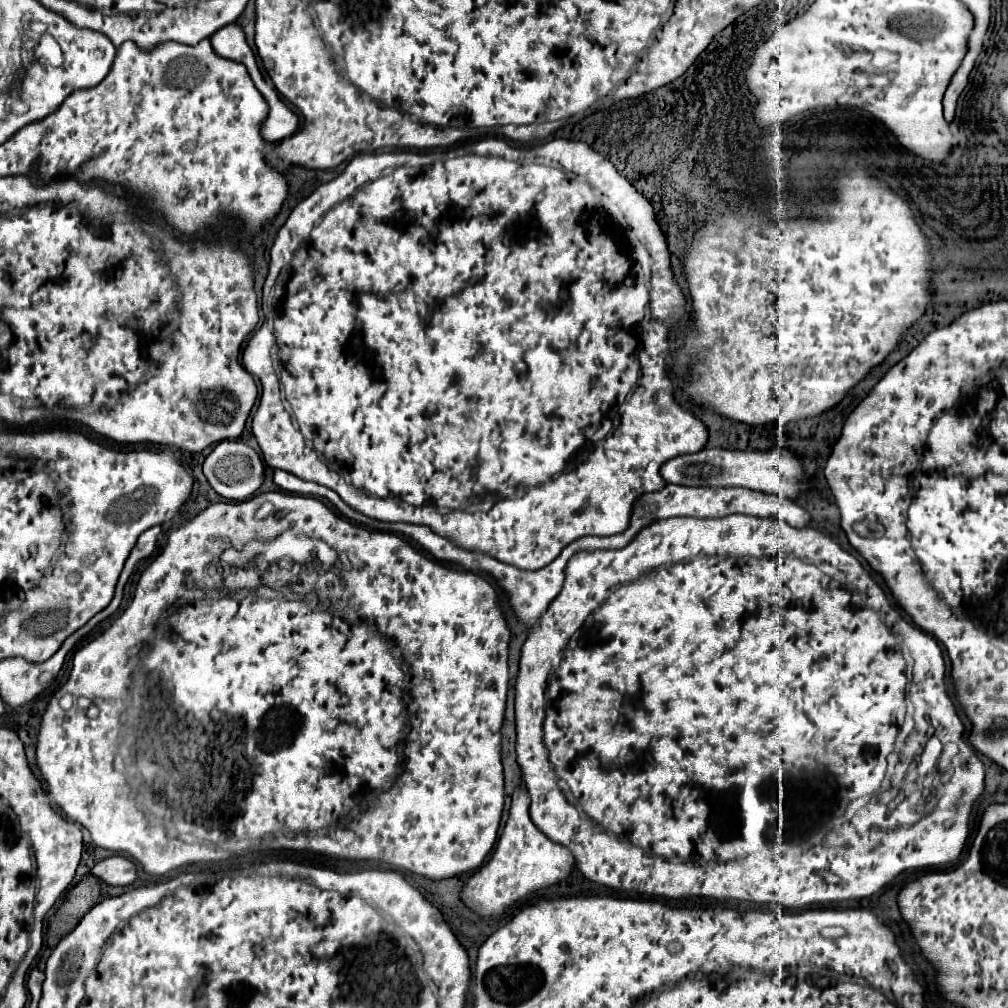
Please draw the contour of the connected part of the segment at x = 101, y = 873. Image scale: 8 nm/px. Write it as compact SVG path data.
M118 854L100 860L90 872L110 886L128 886L136 880L136 866Z

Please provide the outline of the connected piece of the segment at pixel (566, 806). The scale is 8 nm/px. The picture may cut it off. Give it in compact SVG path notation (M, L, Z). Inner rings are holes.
M730 514L730 516L724 516L724 518L668 518L668 520L656 520L656 522L652 522L652 524L650 524L650 526L646 526L646 528L642 528L642 530L640 530L640 532L638 532L638 534L636 534L636 536L634 536L634 540L632 540L632 542L630 542L630 544L628 544L628 546L624 546L624 548L618 548L618 550L594 550L594 552L590 552L590 550L580 550L580 552L576 552L576 554L574 554L574 556L572 556L572 558L570 558L570 562L568 562L568 566L566 566L566 580L564 580L564 588L562 588L562 590L560 590L560 594L558 594L558 596L556 596L556 598L554 598L554 600L552 600L552 602L550 602L550 604L548 604L548 608L546 608L546 612L544 612L544 614L542 614L542 616L540 616L540 618L538 618L538 622L536 622L536 624L538 624L538 626L536 626L536 628L532 628L532 632L530 632L530 636L528 636L528 638L526 638L526 642L524 642L524 646L522 646L522 654L520 654L520 672L518 672L518 680L516 680L516 760L518 760L518 764L520 764L520 768L522 768L522 782L524 782L524 786L526 786L526 790L528 790L528 794L530 794L530 818L532 818L532 822L534 822L534 824L536 824L536 826L538 826L538 828L540 828L540 830L542 830L542 832L544 832L544 834L546 834L546 836L548 836L548 838L550 838L550 840L552 840L552 842L558 842L558 844L562 844L562 846L566 846L566 848L568 848L568 850L570 850L570 852L572 852L572 856L574 856L574 860L576 860L576 868L578 868L578 870L580 870L580 872L582 872L582 876L584 876L584 878L588 878L588 880L592 880L592 882L596 882L596 884L604 884L604 886L610 886L610 888L616 888L616 890L626 890L626 892L638 892L638 894L648 894L648 896L660 896L660 898L668 898L668 900L690 900L690 898L706 898L706 900L714 900L714 902L728 902L728 900L738 900L738 902L746 902L746 901L747 901L747 902L753 902L753 903L756 903L756 904L759 904L759 905L763 905L763 904L778 904L778 905L781 905L781 906L783 906L783 907L785 907L785 908L786 908L786 909L804 909L804 908L807 908L807 907L809 907L809 906L810 906L810 905L814 905L814 904L824 904L824 902L840 902L840 900L858 900L858 898L868 898L868 896L872 896L872 894L876 894L876 892L878 892L878 890L880 890L880 888L884 888L884 886L886 886L886 884L888 884L888 883L889 883L889 882L890 882L890 880L894 880L894 878L896 878L896 876L898 876L898 874L902 874L902 872L904 872L904 871L907 871L907 870L914 870L914 869L926 869L926 868L928 868L928 866L946 866L946 865L947 865L947 866L951 866L951 865L954 865L954 864L956 864L956 863L957 863L957 862L958 862L958 859L959 859L959 857L960 857L960 855L961 855L961 852L962 852L962 848L964 848L964 842L966 842L966 838L968 838L968 832L970 832L970 812L972 812L972 806L974 806L974 802L976 802L976 800L978 800L978 798L980 798L980 796L982 796L982 792L984 792L984 778L986 778L986 768L984 768L984 764L982 764L982 760L980 760L980 758L978 758L978 754L976 754L976 750L974 750L974 748L972 748L972 744L970 744L970 742L968 742L968 738L966 738L966 734L964 734L964 724L962 724L962 720L960 720L960 716L958 716L958 712L956 712L956 708L954 708L954 702L952 702L952 698L950 698L950 692L948 692L948 684L946 684L946 664L944 664L944 658L942 658L942 650L940 650L940 646L938 646L938 642L936 642L936 640L934 640L934 638L932 638L932 636L930 636L930 634L926 634L926 632L924 632L924 630L920 630L920 628L916 628L916 626L912 626L912 624L910 624L910 622L908 622L908 620L906 620L906 616L903 616L903 615L902 615L902 613L901 613L901 611L900 611L900 610L899 610L899 608L898 608L898 607L897 607L897 606L892 606L892 602L890 602L890 600L888 600L888 596L886 596L886 594L884 594L884 590L882 590L882 588L880 588L880 586L878 586L878 584L876 584L876 582L874 582L874 578L872 578L872 576L871 576L871 574L870 574L870 572L868 572L868 571L867 571L867 570L865 570L865 569L864 569L864 568L863 568L863 566L862 566L862 565L861 565L861 563L860 563L860 562L858 562L858 560L856 560L856 558L854 558L854 556L852 556L852 554L850 554L850 552L846 552L846 550L842 550L842 548L840 548L840 546L838 546L838 544L836 544L836 542L834 542L834 540L832 540L832 538L830 538L830 536L828 536L828 534L824 534L824 532L820 532L820 530L818 530L818 528L794 528L794 526L790 526L790 524L788 524L788 522L784 522L784 520L780 520L780 518L756 518L756 516L746 516L746 514ZM588 614L590 614L590 615L589 615L589 616L591 616L591 615L592 615L592 620L594 620L594 622L586 622L586 624L584 624L584 626L582 626L582 624L583 624L583 623L584 623L584 622L585 622L585 620L586 620L586 618L588 618L588 617L589 617L589 616L588 616ZM556 665L558 665L558 670L556 670L556 672L554 672L554 676L552 676L552 680L550 680L550 686L548 686L548 706L546 706L546 680L548 680L548 676L550 676L550 674L551 674L551 670L552 670L552 668L554 668L554 667L555 667L555 666L556 666ZM911 730L912 730L912 734L910 734L910 736L908 736L908 748L906 748L906 752L904 752L904 754L906 754L906 760L904 760L904 768L902 768L902 772L906 772L906 770L908 770L908 771L907 771L907 772L906 772L906 774L905 774L905 776L904 776L904 777L902 777L902 778L898 778L898 780L902 780L902 782L901 782L901 784L895 784L895 785L896 785L896 789L897 789L897 791L898 791L898 792L899 792L899 793L903 793L903 794L904 794L904 799L903 799L903 801L902 801L902 802L901 802L901 803L899 803L899 804L898 804L898 805L897 805L897 806L896 806L896 807L895 807L895 808L894 808L894 809L893 809L893 810L890 810L890 809L889 809L889 807L886 807L886 806L884 806L884 807L881 807L881 806L883 806L883 805L881 805L881 802L880 802L880 800L878 800L878 799L879 799L879 798L877 798L877 796L873 796L873 797L872 797L872 799L871 799L871 801L870 801L870 802L869 802L869 803L868 803L868 805L867 805L867 806L866 806L866 807L864 807L864 809L861 809L861 810L860 810L860 811L859 811L859 812L858 812L858 813L857 813L857 814L856 814L856 815L855 815L855 816L854 816L854 817L853 817L853 818L852 818L852 819L851 819L851 820L850 820L850 822L847 822L847 823L844 823L844 824L842 824L842 825L840 825L840 826L838 826L838 827L837 827L837 825L833 825L833 823L832 823L832 821L833 821L833 820L834 820L834 818L838 818L838 816L842 816L842 814L844 814L844 812L846 812L846 808L848 808L848 804L850 804L850 802L852 802L852 800L856 800L856 798L860 798L860 796L872 796L872 794L876 794L876 792L878 792L878 790L880 790L880 786L882 786L882 789L884 789L884 790L889 790L889 789L890 789L890 788L891 788L891 778L892 778L892 777L893 777L893 775L894 775L894 773L895 773L895 766L896 766L896 765L897 765L897 763L899 763L899 762L900 762L900 755L901 755L901 753L902 753L902 751L903 751L903 749L904 749L904 747L905 747L905 740L906 740L906 738L907 738L907 734L908 734L908 733L909 733L909 732L910 732L910 731L911 731ZM928 736L938 736L938 738L940 738L940 740L941 740L941 742L942 742L942 744L943 744L943 746L945 746L945 744L947 744L947 743L949 743L949 768L948 768L948 769L947 769L947 770L945 770L945 772L942 772L942 774L941 774L941 772L939 772L939 771L938 771L938 770L936 770L936 771L935 771L935 772L934 772L934 773L932 773L932 774L930 774L930 775L927 775L927 776L920 776L920 775L918 775L918 773L917 773L917 771L916 771L916 766L912 766L912 767L910 767L910 769L908 769L908 766L910 766L910 764L916 764L916 762L918 762L918 756L920 756L920 752L922 752L922 748L924 748L924 744L926 744L926 742L928 742ZM546 748L548 748L548 752L550 752L550 762L564 762L564 770L570 770L570 772L572 772L572 776L574 776L574 778L576 778L576 780L574 780L574 784L572 784L572 788L574 788L574 790L570 790L570 786L568 786L568 784L566 784L566 780L562 780L562 779L559 779L559 778L556 778L556 774L554 774L554 768L553 768L553 766L552 766L552 764L551 764L551 763L550 763L550 762L548 762L548 752L546 752ZM927 784L933 784L933 785L932 785L932 791L931 791L931 793L930 793L930 795L929 795L929 796L928 796L928 797L927 797L927 798L926 798L926 799L925 799L925 800L919 800L919 795L920 795L920 794L921 794L921 793L920 793L920 791L918 791L918 792L917 792L917 791L915 791L915 790L914 790L914 788L912 788L912 787L923 787L923 786L924 786L924 785L927 785ZM690 798L692 798L692 810L690 810L690 808L686 808L686 804L688 804L688 800L690 800ZM758 824L766 824L766 832L790 832L790 836L786 836L786 840L796 840L796 836L794 836L794 832L798 832L798 842L802 842L802 840L806 840L806 844L810 844L810 840L814 840L814 838L818 838L818 840L820 840L820 838L822 838L822 844L814 844L814 848L792 848L792 850L790 850L790 852L782 852L782 856L766 856L766 860L758 860Z

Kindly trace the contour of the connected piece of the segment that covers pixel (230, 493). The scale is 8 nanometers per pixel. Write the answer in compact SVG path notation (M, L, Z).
M224 440L204 460L204 476L208 484L228 500L246 500L250 498L264 480L264 466L260 456L240 440Z

